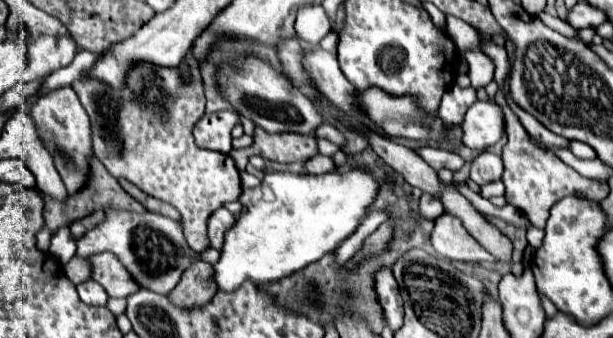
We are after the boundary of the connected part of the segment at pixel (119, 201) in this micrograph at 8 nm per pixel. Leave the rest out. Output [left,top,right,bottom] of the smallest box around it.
[39,156,145,232]

